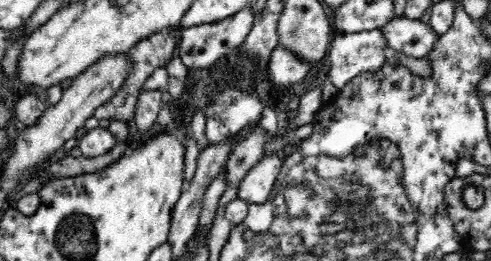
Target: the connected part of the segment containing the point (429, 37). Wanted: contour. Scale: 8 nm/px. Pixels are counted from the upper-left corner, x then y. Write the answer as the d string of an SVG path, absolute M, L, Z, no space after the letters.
M405 16L392 19L385 28L386 44L406 56L422 58L426 56L439 40L439 33L430 24L420 19L412 20Z

